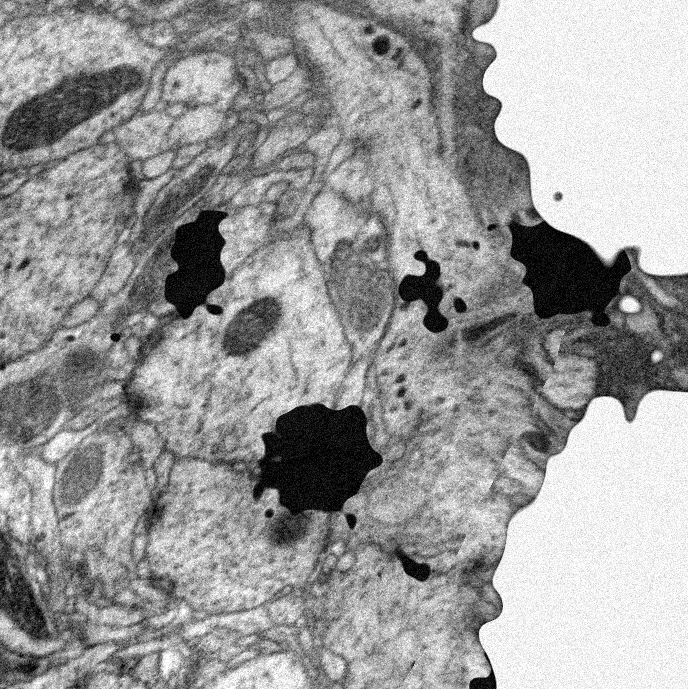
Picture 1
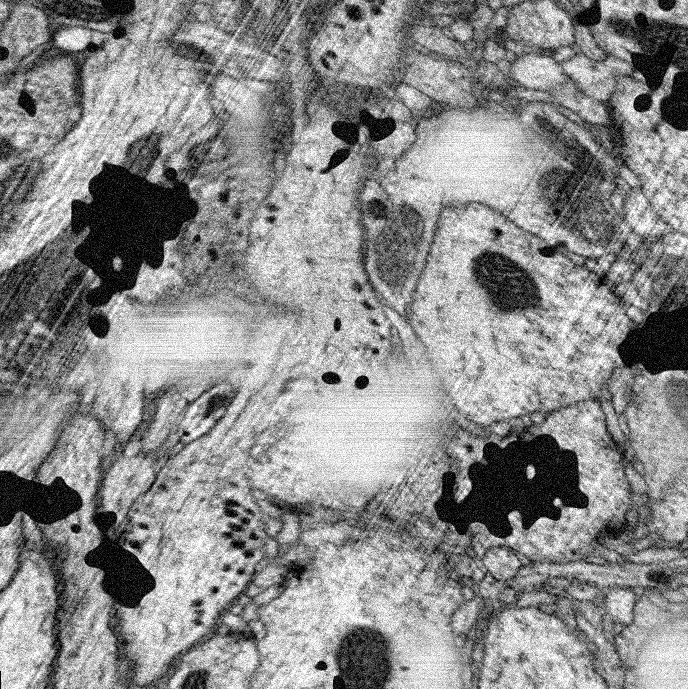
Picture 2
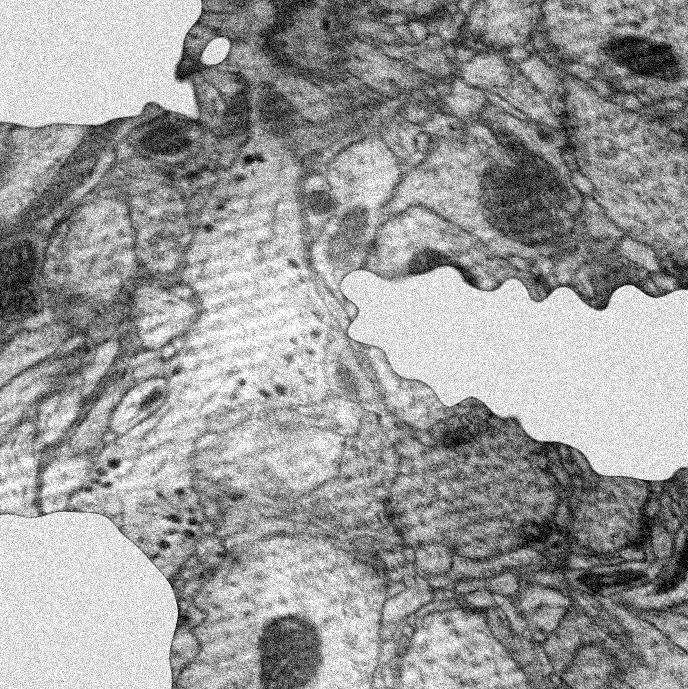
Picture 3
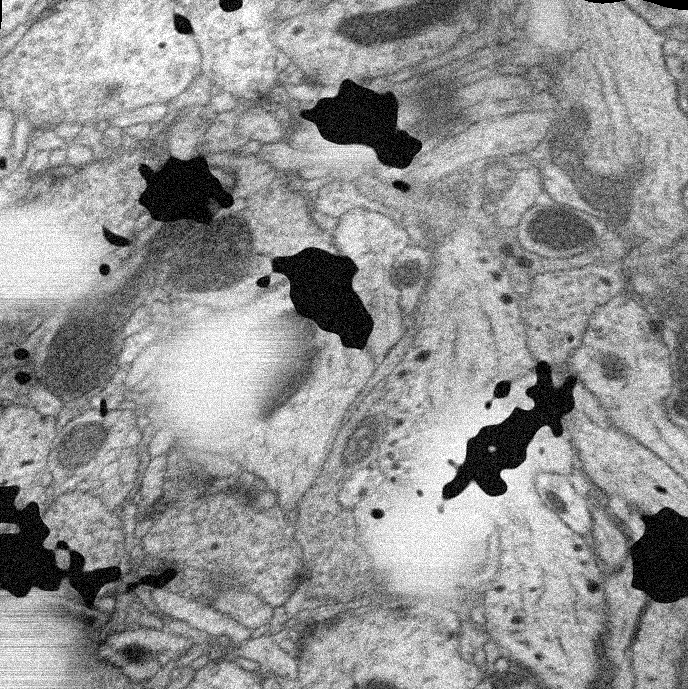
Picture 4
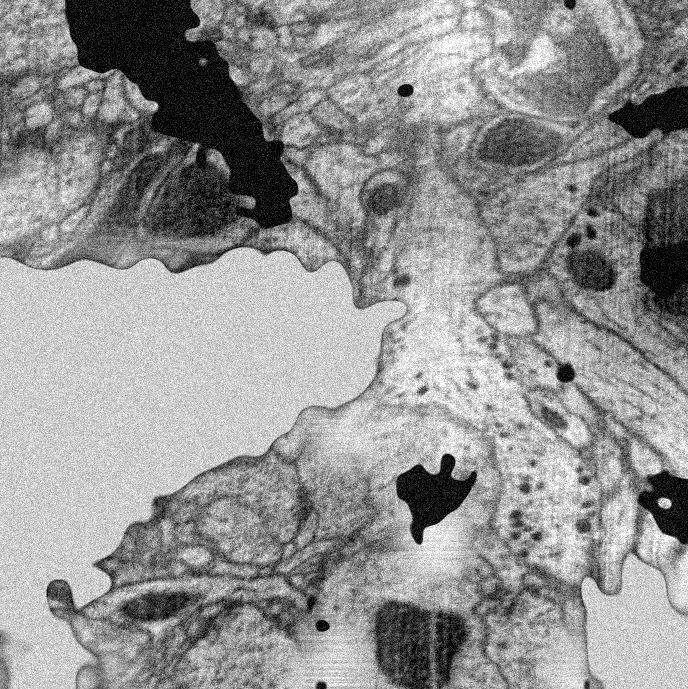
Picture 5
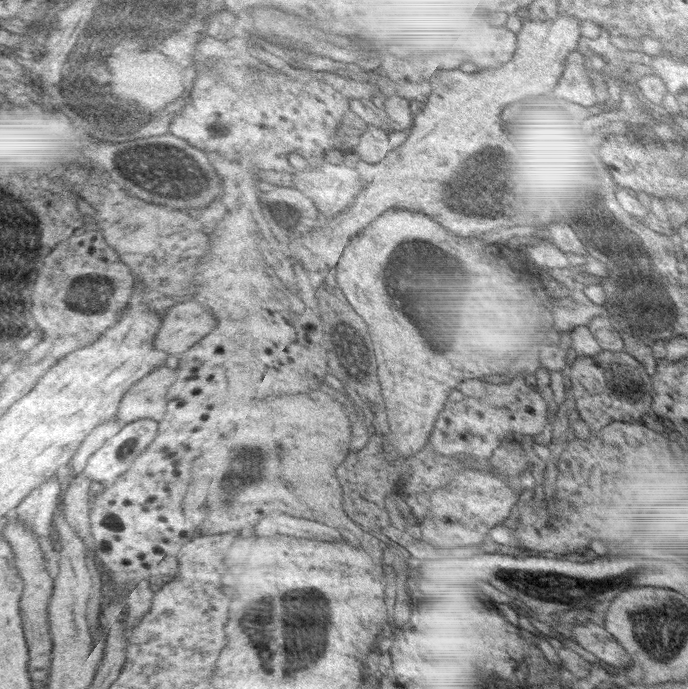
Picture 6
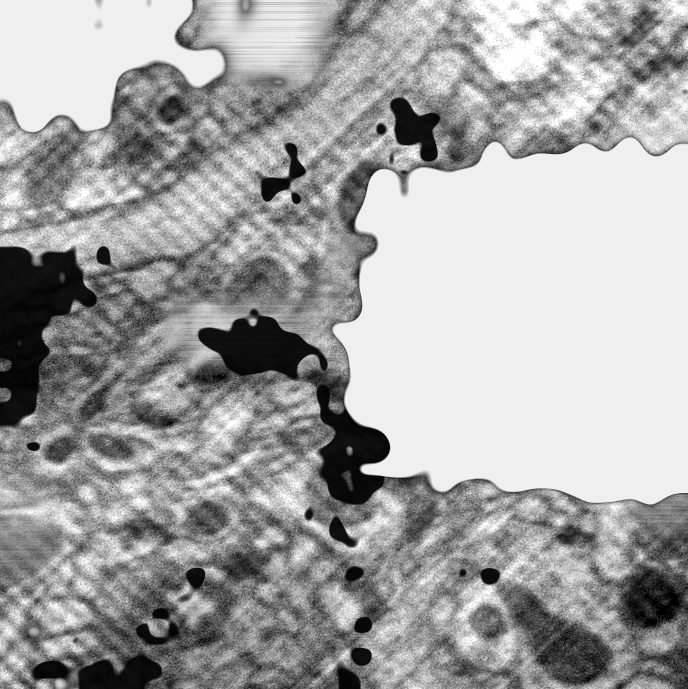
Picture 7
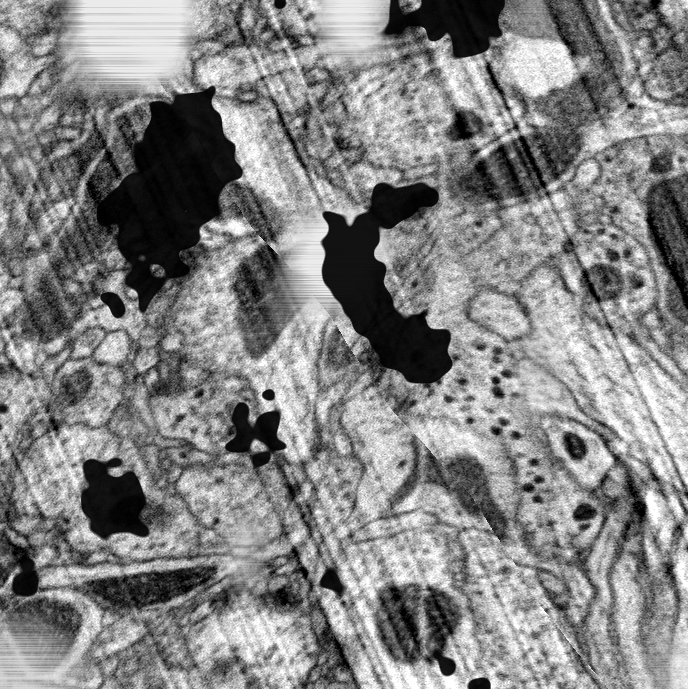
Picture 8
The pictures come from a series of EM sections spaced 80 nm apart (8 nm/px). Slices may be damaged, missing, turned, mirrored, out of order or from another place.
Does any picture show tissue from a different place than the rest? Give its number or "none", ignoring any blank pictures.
7

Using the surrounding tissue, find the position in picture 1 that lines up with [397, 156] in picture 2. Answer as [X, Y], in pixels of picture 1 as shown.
[354, 190]

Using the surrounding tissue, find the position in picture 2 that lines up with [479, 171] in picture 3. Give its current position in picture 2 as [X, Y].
[526, 169]

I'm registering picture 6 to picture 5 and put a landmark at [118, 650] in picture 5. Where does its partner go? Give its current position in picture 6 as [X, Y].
[592, 631]

